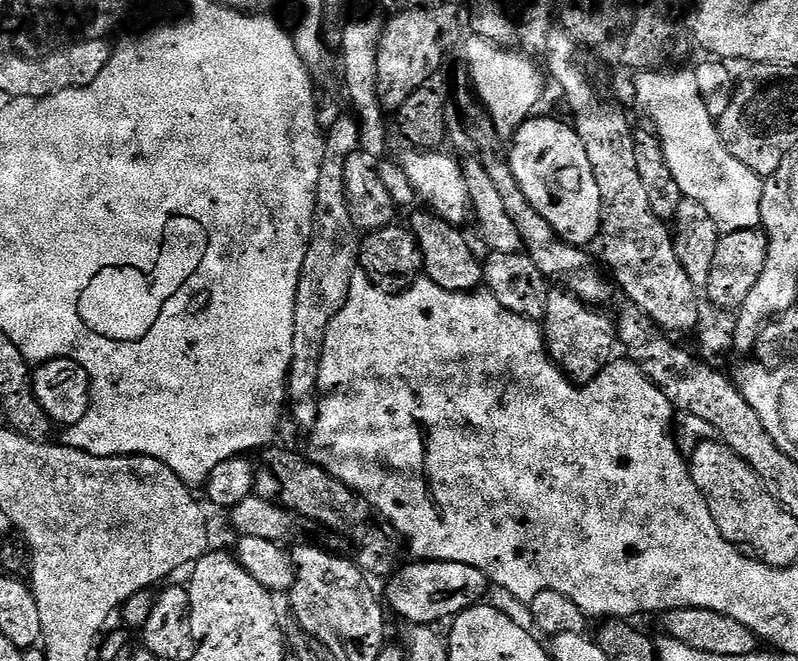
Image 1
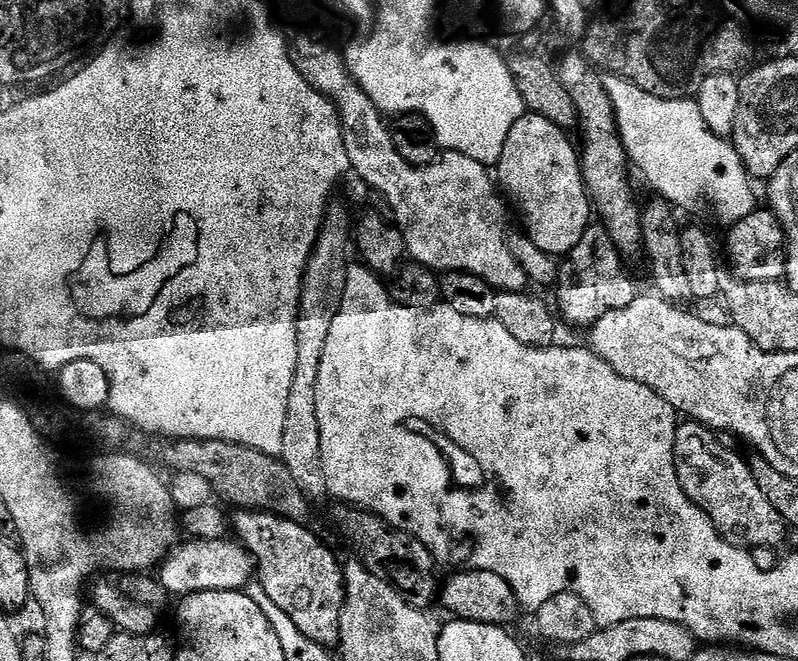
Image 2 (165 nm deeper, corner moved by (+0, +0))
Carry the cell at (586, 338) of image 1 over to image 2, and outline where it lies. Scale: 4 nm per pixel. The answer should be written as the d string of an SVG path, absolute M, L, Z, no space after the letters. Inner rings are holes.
M589 226L582 238L578 238L578 246L574 246L574 250L570 250L559 265L554 285L558 312L560 307L561 314L570 323L584 330L598 322L598 318L602 318L602 314L611 308L630 306L630 302L636 300L638 289L632 285L620 260L623 260L621 253L616 251L608 231L602 226Z

